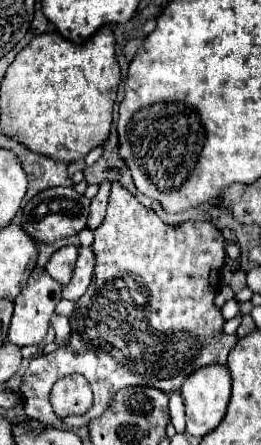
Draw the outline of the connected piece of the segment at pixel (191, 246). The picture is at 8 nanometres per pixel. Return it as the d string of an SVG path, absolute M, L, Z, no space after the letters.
M113 182L107 216L95 230L95 242L91 248L95 252L95 274L85 296L77 300L75 314L69 316L71 338L67 346L57 346L55 352L33 358L21 382L19 394L23 396L25 414L43 424L65 422L55 416L49 392L53 384L67 374L85 374L95 396L93 406L85 414L71 416L71 426L79 428L101 416L117 390L127 386L153 386L163 392L179 390L193 370L209 364L225 364L229 350L237 344L235 334L223 332L225 320L221 308L213 302L219 288L219 270L225 262L225 238L211 222L189 220L177 228L167 226L119 182Z

